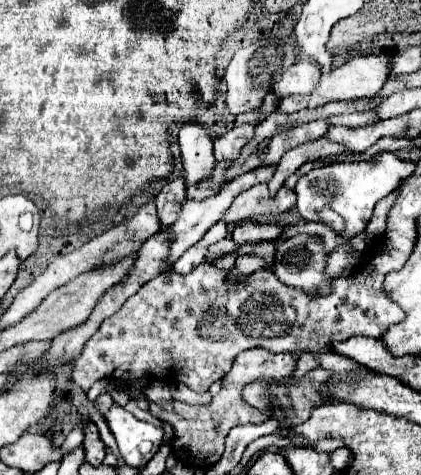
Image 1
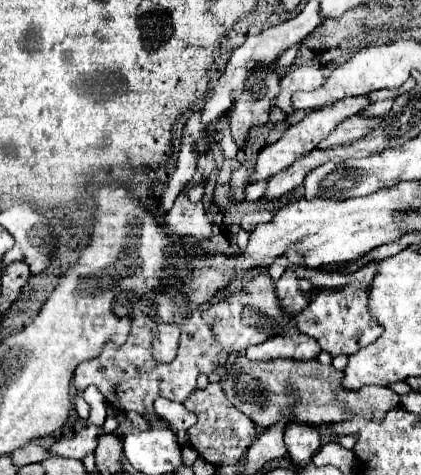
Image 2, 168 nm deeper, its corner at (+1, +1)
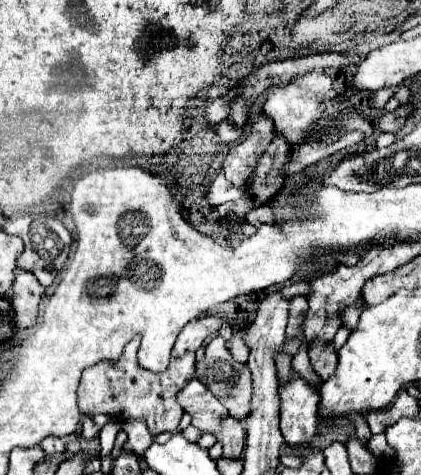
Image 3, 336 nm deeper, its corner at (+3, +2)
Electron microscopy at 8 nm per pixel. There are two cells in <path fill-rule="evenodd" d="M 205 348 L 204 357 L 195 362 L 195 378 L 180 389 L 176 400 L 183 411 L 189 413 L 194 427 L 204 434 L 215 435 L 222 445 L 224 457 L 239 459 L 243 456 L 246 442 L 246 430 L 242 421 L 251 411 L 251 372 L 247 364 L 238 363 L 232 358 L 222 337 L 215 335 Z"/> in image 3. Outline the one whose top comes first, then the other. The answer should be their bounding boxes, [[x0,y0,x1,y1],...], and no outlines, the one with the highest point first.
[[195,335,253,420],[176,378,246,459]]

